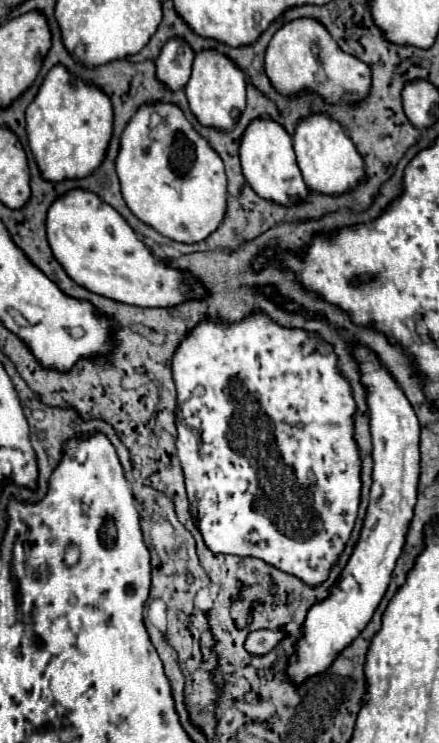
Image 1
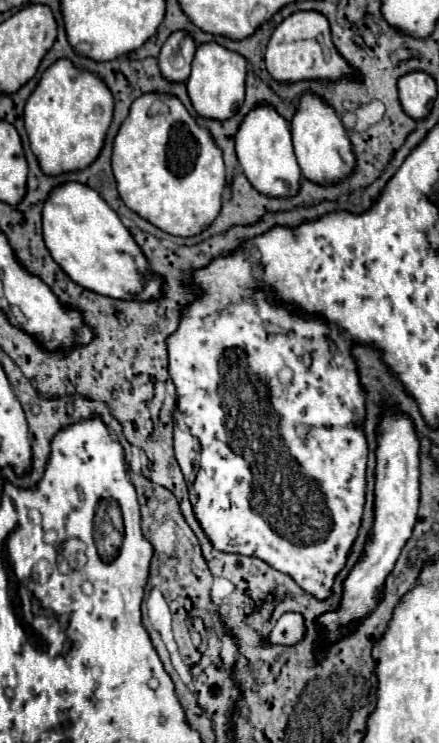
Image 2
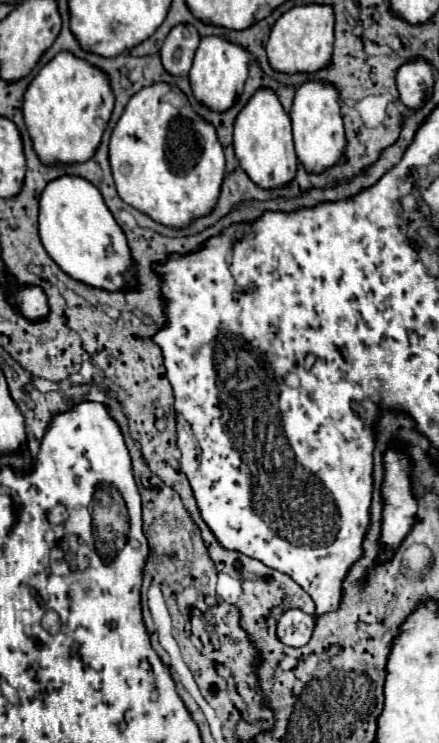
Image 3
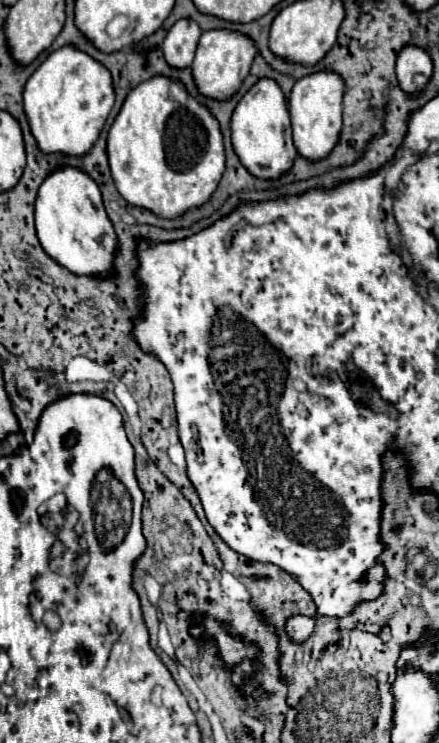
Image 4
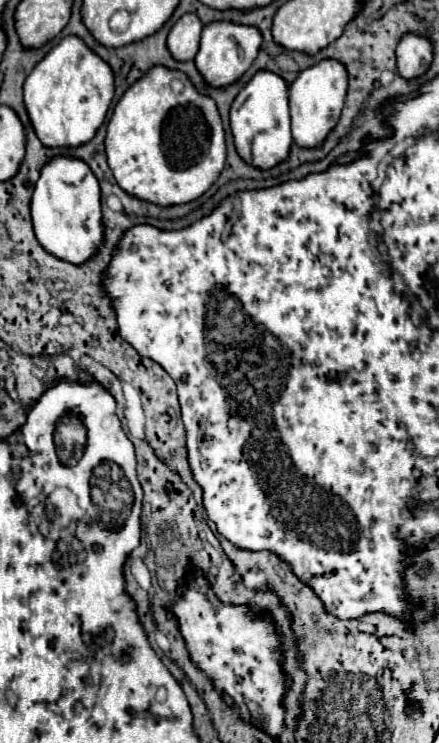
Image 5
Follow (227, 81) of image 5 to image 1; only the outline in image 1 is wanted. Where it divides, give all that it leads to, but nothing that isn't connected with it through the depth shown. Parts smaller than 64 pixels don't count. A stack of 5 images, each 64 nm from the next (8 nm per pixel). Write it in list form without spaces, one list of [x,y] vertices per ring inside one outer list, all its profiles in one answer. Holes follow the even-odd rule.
[[[206,50],[196,54],[192,64],[192,76],[184,88],[188,106],[192,114],[198,118],[202,126],[210,126],[222,132],[232,132],[236,126],[236,120],[246,108],[246,82],[244,74],[232,66],[230,58],[224,58],[222,54],[216,54],[214,50]]]

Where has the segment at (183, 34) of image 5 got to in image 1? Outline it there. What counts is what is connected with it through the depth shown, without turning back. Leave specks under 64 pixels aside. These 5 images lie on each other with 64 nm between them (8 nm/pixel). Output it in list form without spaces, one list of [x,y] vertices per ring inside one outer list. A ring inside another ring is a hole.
[[[180,38],[168,40],[154,62],[156,78],[168,90],[182,90],[190,78],[192,60],[194,60],[194,52],[186,42],[180,42]]]

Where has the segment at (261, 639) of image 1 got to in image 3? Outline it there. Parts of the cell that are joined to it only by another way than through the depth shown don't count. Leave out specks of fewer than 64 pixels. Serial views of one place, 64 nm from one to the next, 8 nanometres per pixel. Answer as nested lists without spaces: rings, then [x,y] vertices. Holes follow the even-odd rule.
[[[290,609],[281,616],[276,628],[276,636],[286,646],[304,646],[314,630],[314,618],[299,609]]]

